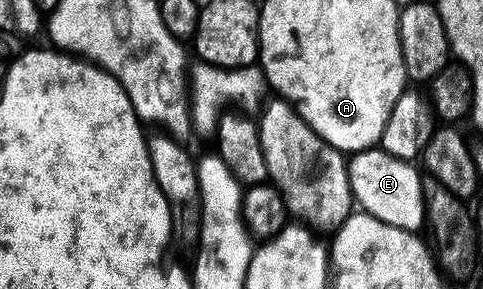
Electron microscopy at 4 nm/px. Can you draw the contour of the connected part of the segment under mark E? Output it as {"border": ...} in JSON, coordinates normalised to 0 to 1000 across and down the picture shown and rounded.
{"border":[[[797,519],[737,522],[720,550],[723,647],[731,668],[733,702],[754,737],[793,761],[793,775],[818,775],[818,789],[834,789],[857,803],[882,779],[882,734],[872,647],[874,592],[855,578],[853,557],[818,547]]]}

